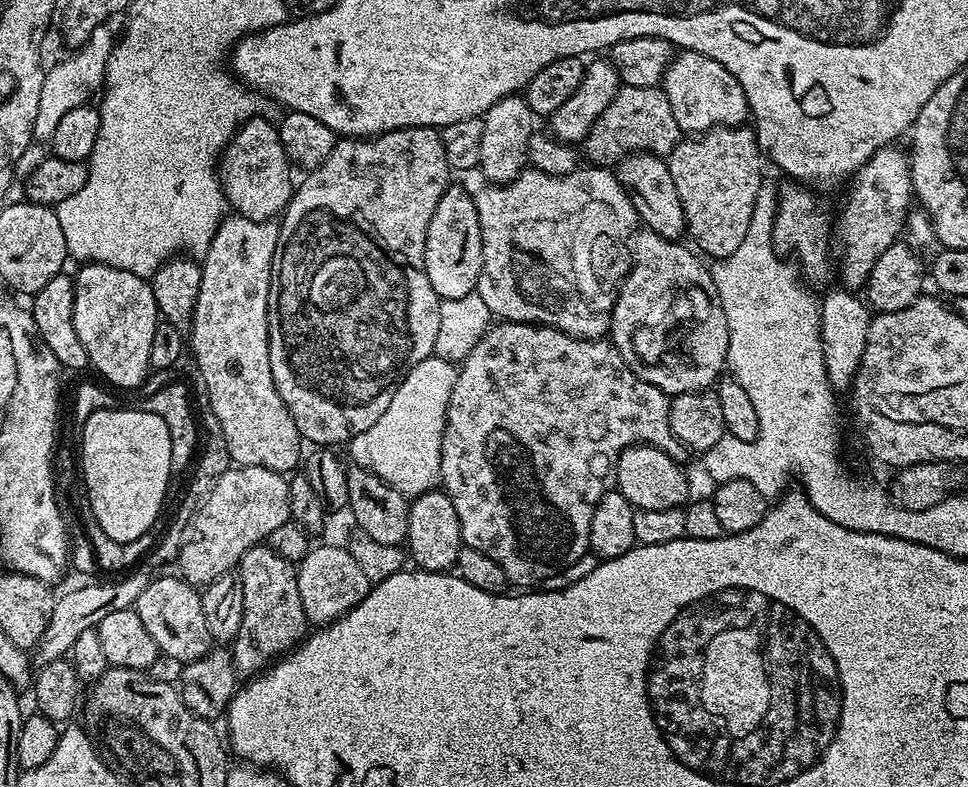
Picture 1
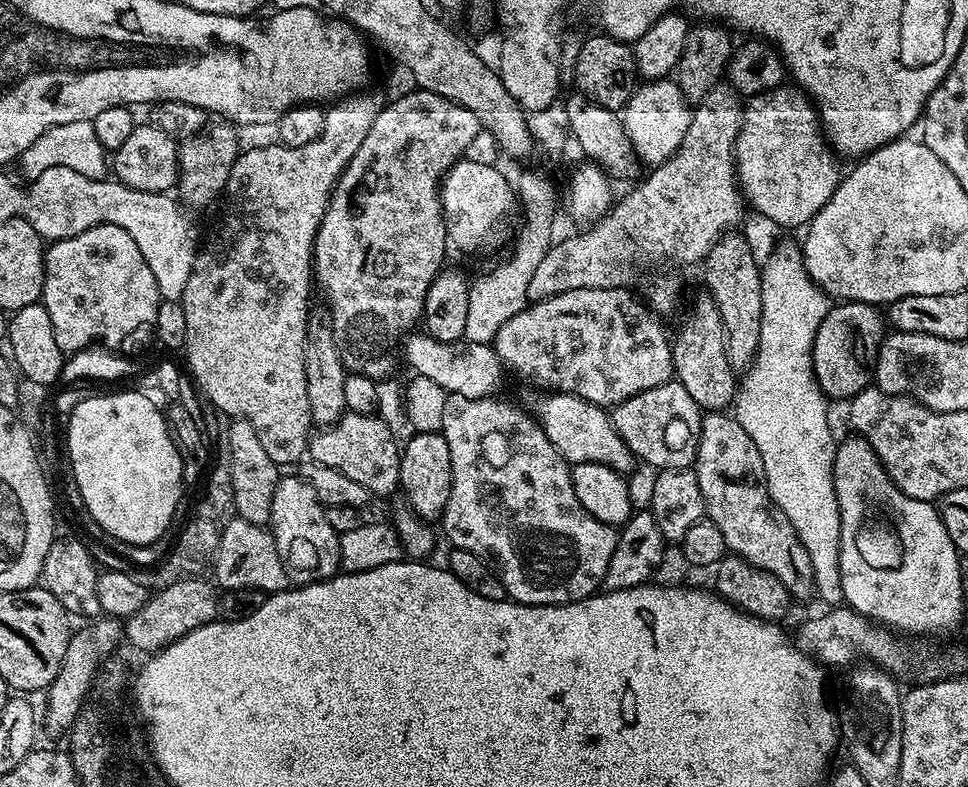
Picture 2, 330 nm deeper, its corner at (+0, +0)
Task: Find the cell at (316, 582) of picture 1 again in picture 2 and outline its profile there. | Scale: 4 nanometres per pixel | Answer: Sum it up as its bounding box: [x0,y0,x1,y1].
[270,475,341,585]

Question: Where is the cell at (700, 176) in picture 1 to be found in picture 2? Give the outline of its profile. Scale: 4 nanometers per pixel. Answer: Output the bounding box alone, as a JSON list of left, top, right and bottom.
[702,234,762,374]

